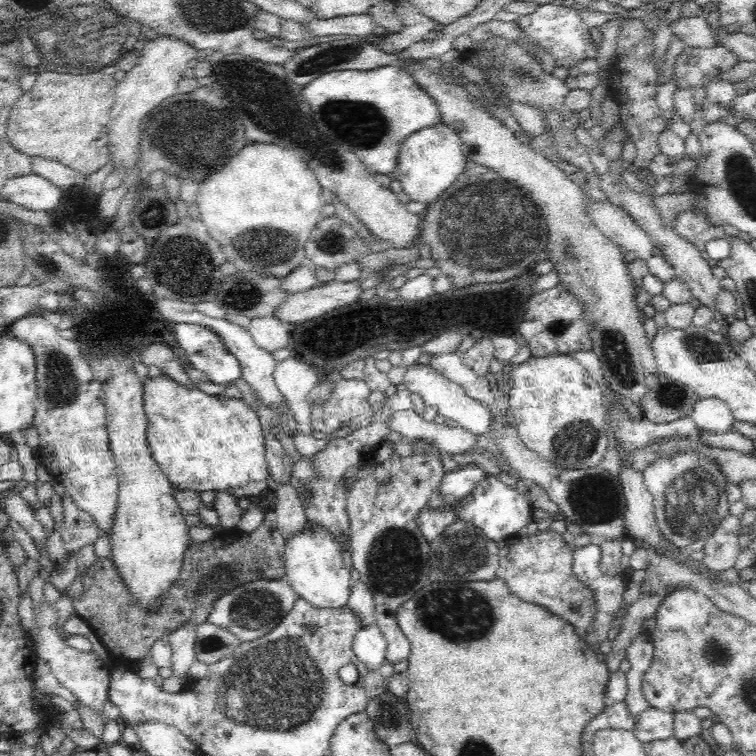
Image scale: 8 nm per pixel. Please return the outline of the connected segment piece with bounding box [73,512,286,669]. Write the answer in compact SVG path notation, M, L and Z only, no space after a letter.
M270 512L264 516L262 524L248 534L233 528L216 533L210 540L204 542L194 542L189 539L185 543L178 578L174 580L164 595L157 597L152 607L142 607L138 603L138 598L136 595L132 595L130 587L126 585L124 575L120 573L119 566L116 566L112 558L96 559L87 571L88 575L92 573L95 577L93 580L87 576L84 578L84 594L81 599L74 602L73 606L75 613L91 627L99 642L103 644L111 663L117 665L111 669L132 669L133 665L144 663L148 655L151 655L151 650L156 642L168 641L172 633L182 630L185 625L198 627L209 622L210 614L214 610L216 602L220 602L220 597L226 596L228 592L232 592L240 586L246 586L250 582L282 580L286 576L284 551L285 542L278 532L276 514Z

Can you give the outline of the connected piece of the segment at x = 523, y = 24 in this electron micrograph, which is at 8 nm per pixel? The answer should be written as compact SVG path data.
M545 4L539 6L536 12L528 16L521 16L515 22L522 30L522 36L513 42L530 57L536 59L536 62L544 54L548 54L552 58L550 62L555 62L551 66L552 69L558 67L576 73L575 66L578 62L598 56L599 46L592 42L594 38L590 35L590 27L584 23L579 11L572 8L570 4Z

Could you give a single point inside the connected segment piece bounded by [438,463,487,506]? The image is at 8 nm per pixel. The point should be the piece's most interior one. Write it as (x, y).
(455, 485)

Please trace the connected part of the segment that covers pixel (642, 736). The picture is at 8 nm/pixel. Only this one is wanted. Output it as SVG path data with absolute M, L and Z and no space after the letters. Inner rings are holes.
M649 706L648 710L635 721L631 732L642 746L651 742L665 741L676 734L674 718L672 714L660 713Z

